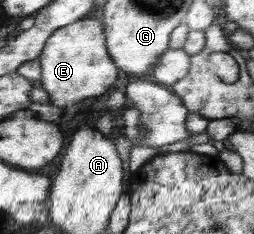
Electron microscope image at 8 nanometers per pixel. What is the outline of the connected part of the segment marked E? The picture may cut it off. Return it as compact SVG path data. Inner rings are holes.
M101 17L82 19L57 30L44 46L37 59L41 64L41 86L47 92L50 105L61 110L79 104L85 98L103 95L117 80L119 72L105 48L105 34Z

